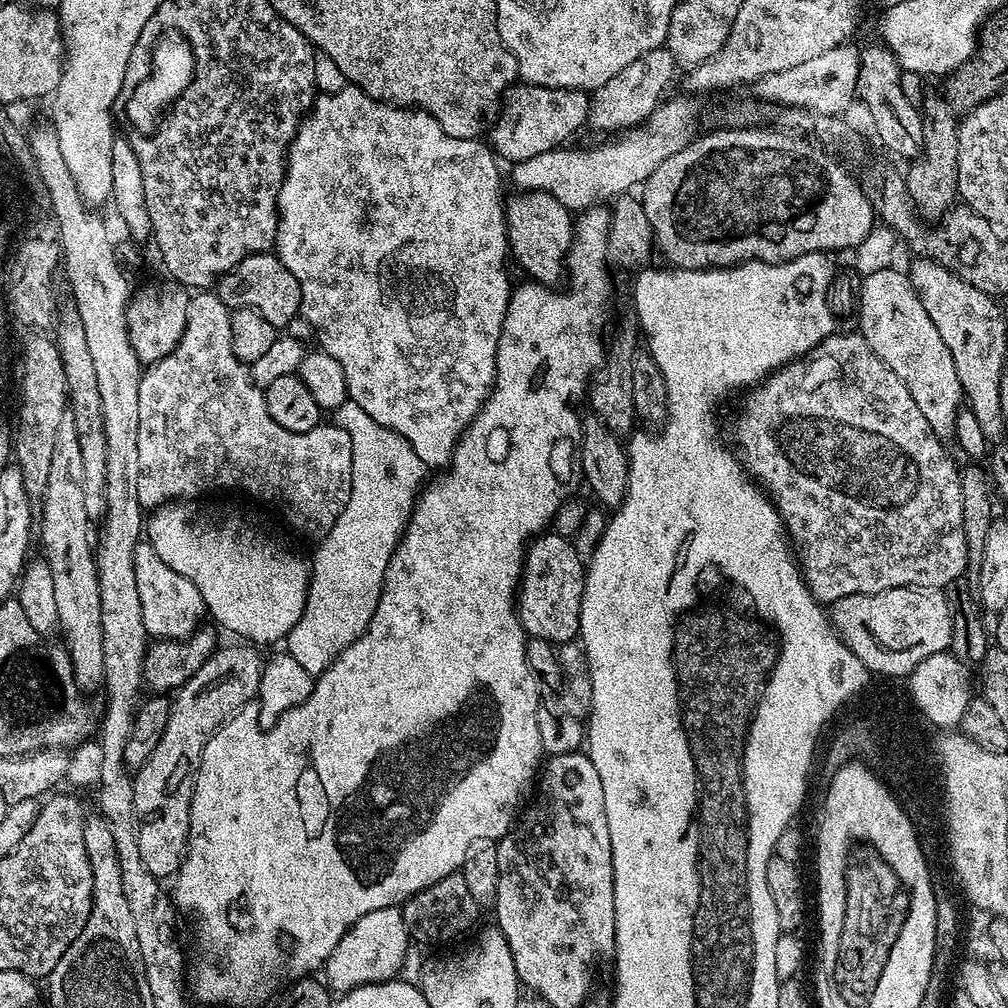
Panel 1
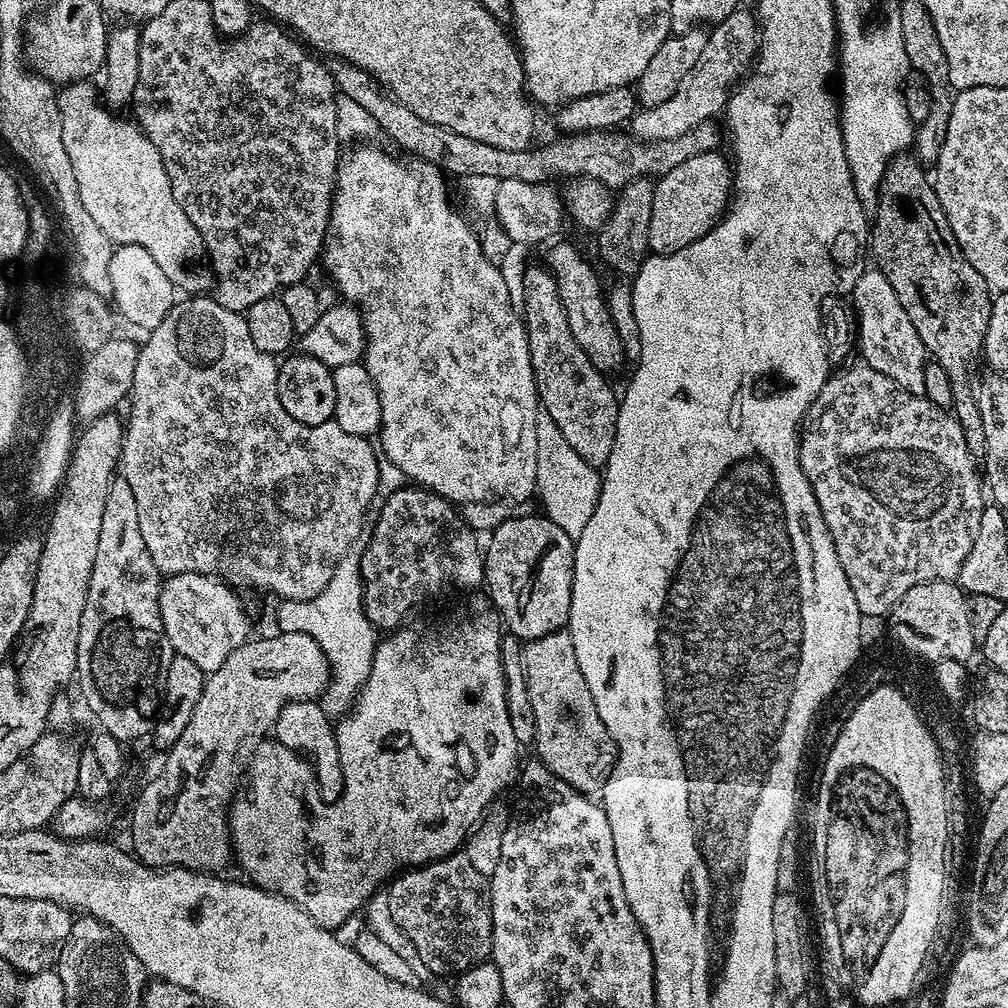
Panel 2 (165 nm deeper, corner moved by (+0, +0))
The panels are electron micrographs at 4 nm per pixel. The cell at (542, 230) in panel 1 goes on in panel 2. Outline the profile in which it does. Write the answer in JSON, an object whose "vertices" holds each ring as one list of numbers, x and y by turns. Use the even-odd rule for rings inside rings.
{"vertices":[[568,242,553,243,548,252,546,267,552,273,558,286,558,298,562,302,562,310,566,312,566,322,570,322,570,334,574,334,574,342,582,346,586,358,599,372,613,374,626,364,621,338,611,321,610,310,605,300,605,289,591,264,582,256,574,245]]}

